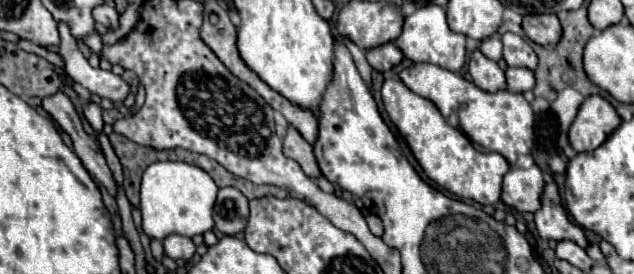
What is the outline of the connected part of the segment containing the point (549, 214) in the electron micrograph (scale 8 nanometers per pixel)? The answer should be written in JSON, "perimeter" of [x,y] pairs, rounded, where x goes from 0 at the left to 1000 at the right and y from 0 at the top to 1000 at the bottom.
{"perimeter":[[[864,657],[864,672],[858,679],[858,701],[852,715],[852,759],[842,774],[842,818],[845,839],[852,854],[855,876],[902,876],[909,883],[915,905],[927,905],[927,876],[924,854],[915,825],[909,825],[896,774],[886,752],[883,708],[877,672],[868,672],[871,657]]]}

